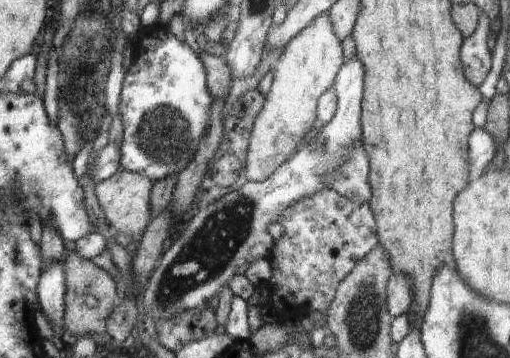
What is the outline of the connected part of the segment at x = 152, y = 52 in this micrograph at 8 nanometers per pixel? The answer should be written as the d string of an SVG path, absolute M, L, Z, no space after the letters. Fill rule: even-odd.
M157 21L156 25L152 24L141 29L136 39L145 53L134 55L134 62L123 77L120 103L118 103L118 113L124 125L120 164L126 171L144 173L152 183L156 184L170 175L177 177L192 161L198 149L198 141L202 139L202 135L206 135L210 121L210 107L214 103L214 98L208 91L204 64L190 46L177 39L168 27L160 27Z

